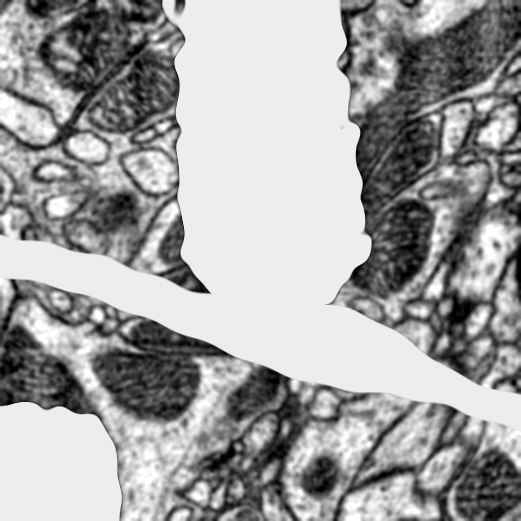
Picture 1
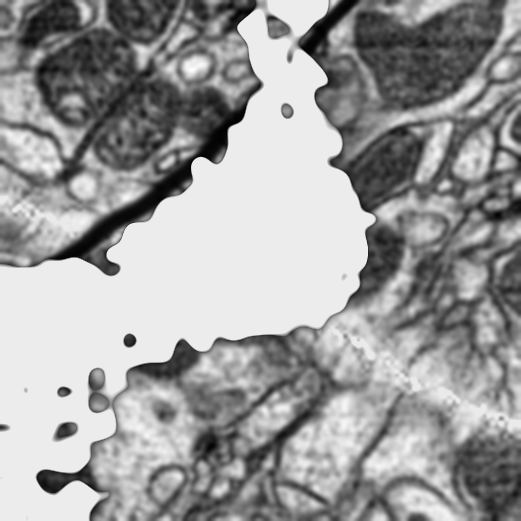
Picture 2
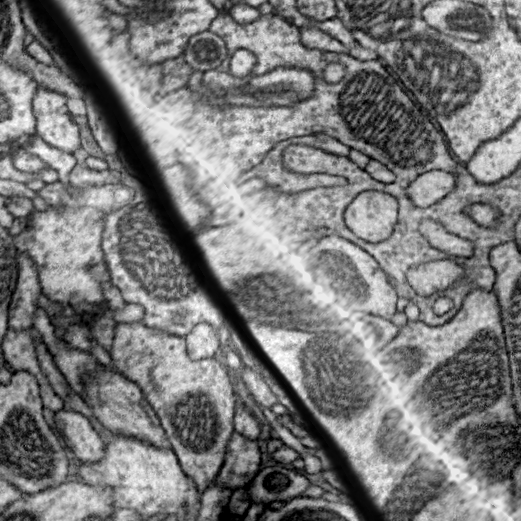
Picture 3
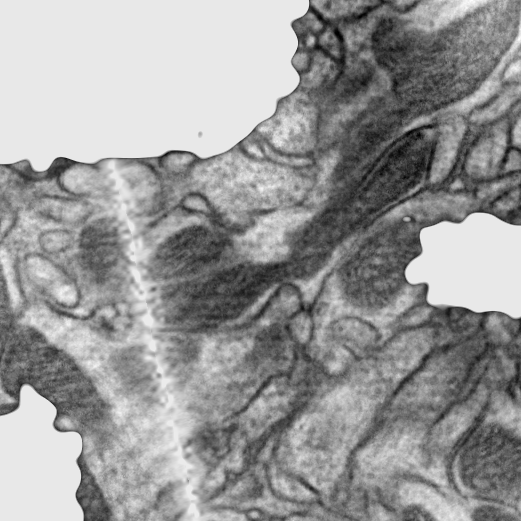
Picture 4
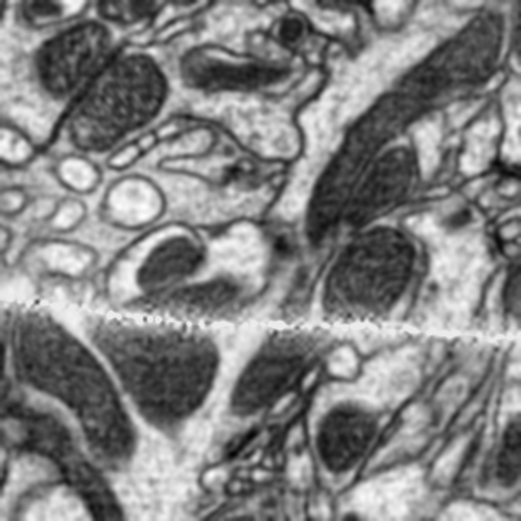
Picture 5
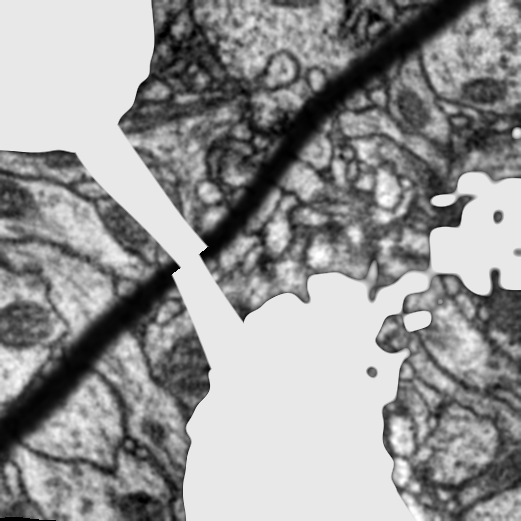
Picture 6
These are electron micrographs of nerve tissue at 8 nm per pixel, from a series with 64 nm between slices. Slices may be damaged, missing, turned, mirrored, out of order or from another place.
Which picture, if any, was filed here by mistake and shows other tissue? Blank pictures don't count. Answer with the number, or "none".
6

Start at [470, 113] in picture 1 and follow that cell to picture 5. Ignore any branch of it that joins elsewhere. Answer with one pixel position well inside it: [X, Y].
[428, 131]

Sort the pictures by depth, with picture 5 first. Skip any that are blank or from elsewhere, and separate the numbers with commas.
5, 3, 1, 4, 2

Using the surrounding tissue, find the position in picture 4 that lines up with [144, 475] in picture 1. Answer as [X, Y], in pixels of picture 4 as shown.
[153, 467]

